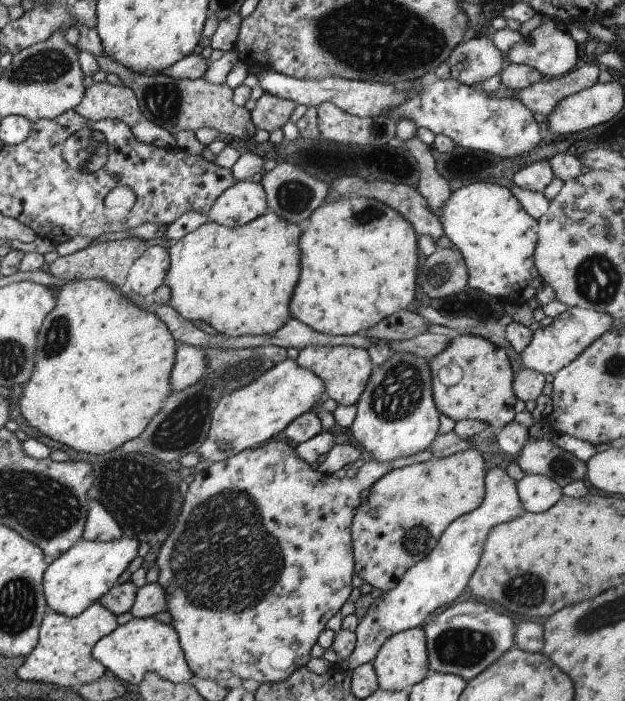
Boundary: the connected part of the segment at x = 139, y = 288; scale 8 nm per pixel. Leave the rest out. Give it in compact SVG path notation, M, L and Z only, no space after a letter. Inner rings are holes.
M157 246L147 247L129 267L124 290L149 298L162 284L168 268L168 252Z

